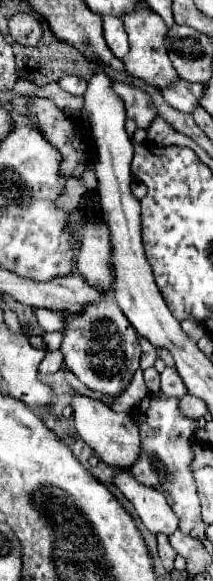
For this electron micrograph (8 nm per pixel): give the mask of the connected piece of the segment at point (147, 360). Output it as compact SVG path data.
M139 338L139 342L141 342L141 370L147 370L157 360L157 348L151 346L151 342L147 342L145 338Z

